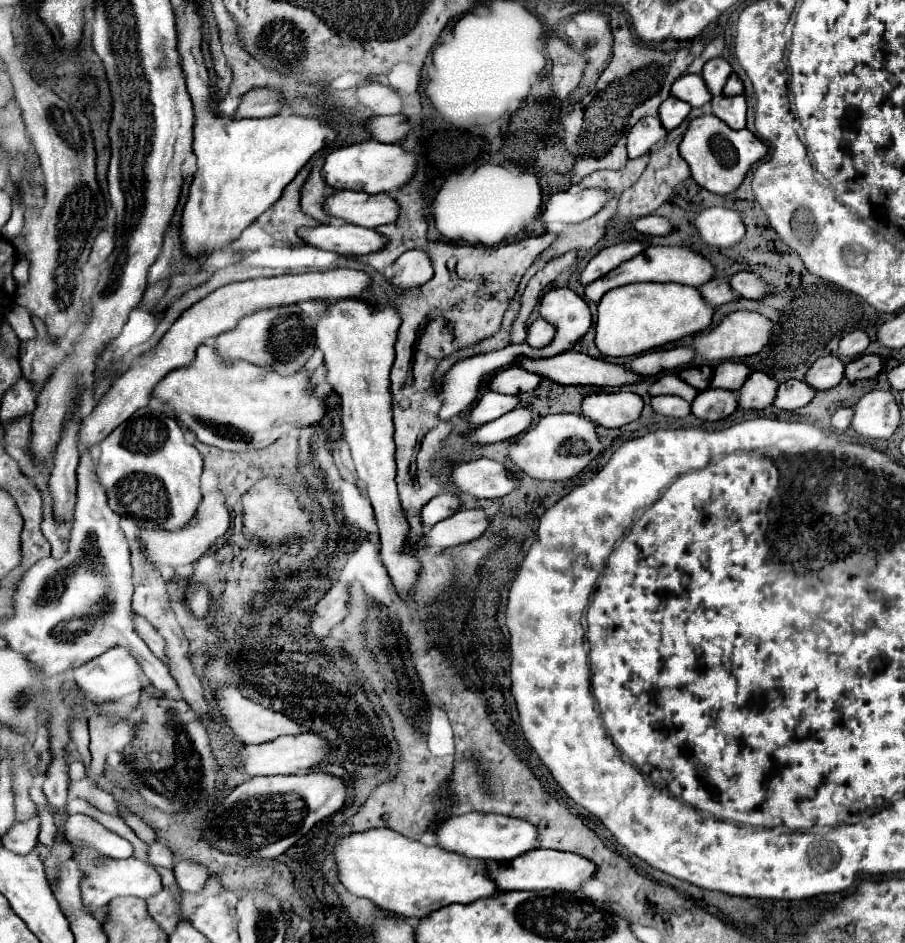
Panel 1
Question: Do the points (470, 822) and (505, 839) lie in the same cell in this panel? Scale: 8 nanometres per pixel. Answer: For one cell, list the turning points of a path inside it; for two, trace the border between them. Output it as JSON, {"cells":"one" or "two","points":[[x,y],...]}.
{"cells":"one","points":[[481,833]]}

